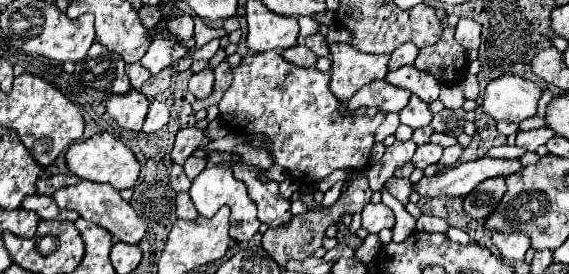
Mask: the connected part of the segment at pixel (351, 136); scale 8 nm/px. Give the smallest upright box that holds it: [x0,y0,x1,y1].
[219,51,385,183]

